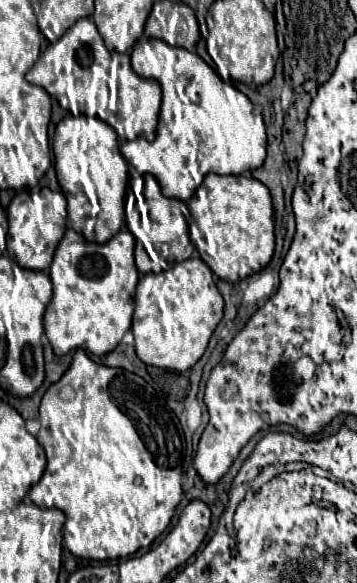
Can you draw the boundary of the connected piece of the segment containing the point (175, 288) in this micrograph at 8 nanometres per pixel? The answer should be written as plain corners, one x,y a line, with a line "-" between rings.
188,258
184,262
176,262
170,270
160,272
160,274
146,274
138,282
136,296
134,296
132,334
136,340
138,358
144,364
152,364
158,368
170,368
178,372
192,368
204,354
214,328
222,320
222,310
224,310
224,300
212,280
212,270
200,258

